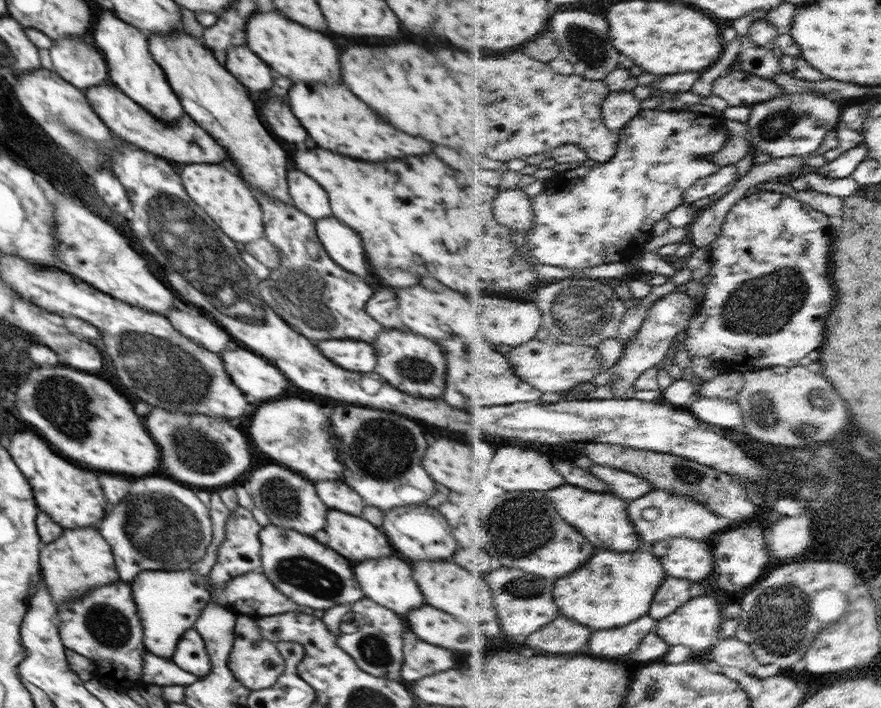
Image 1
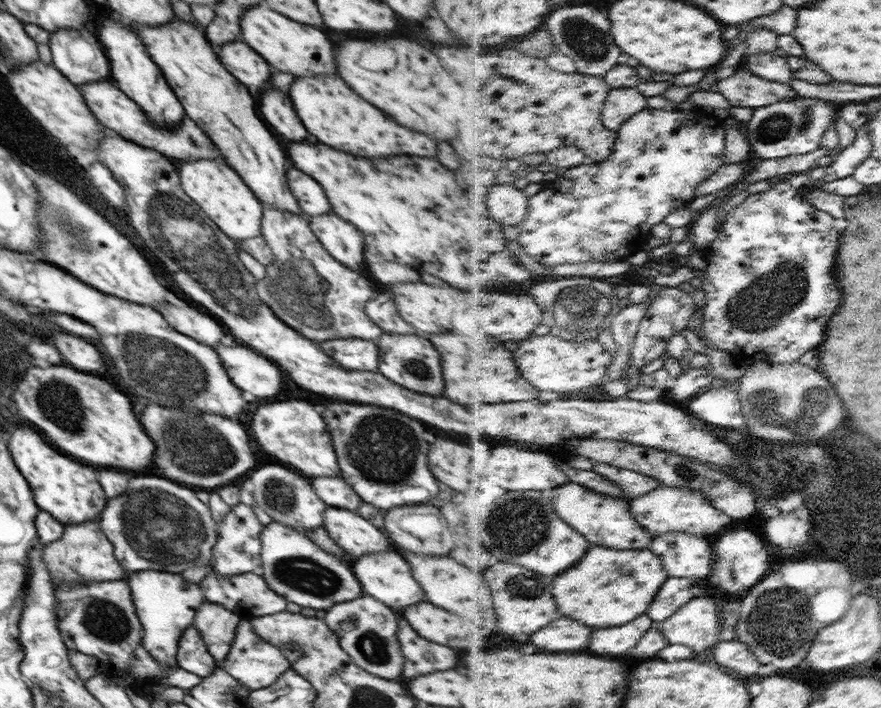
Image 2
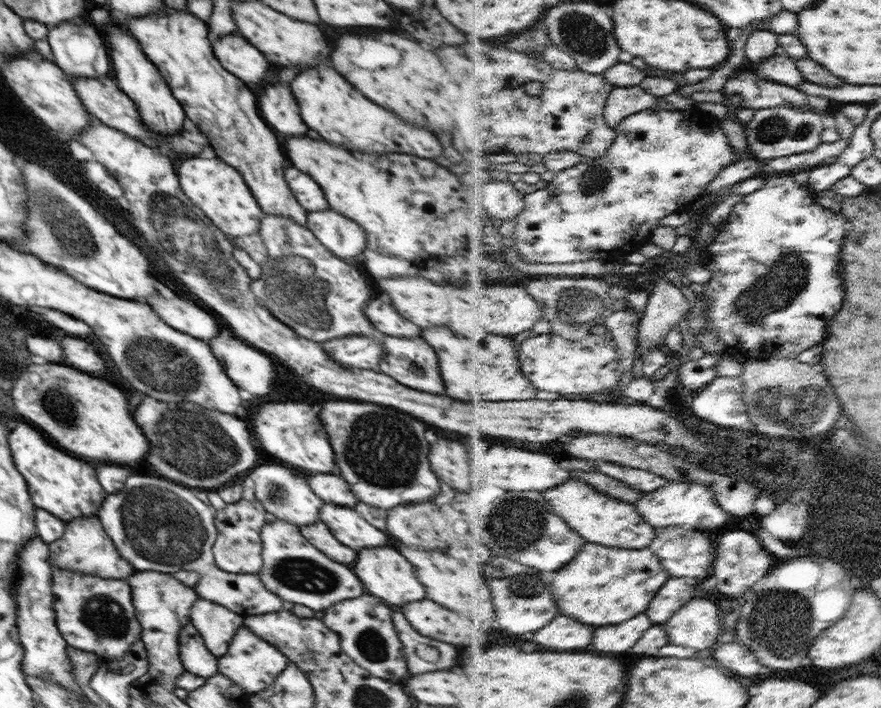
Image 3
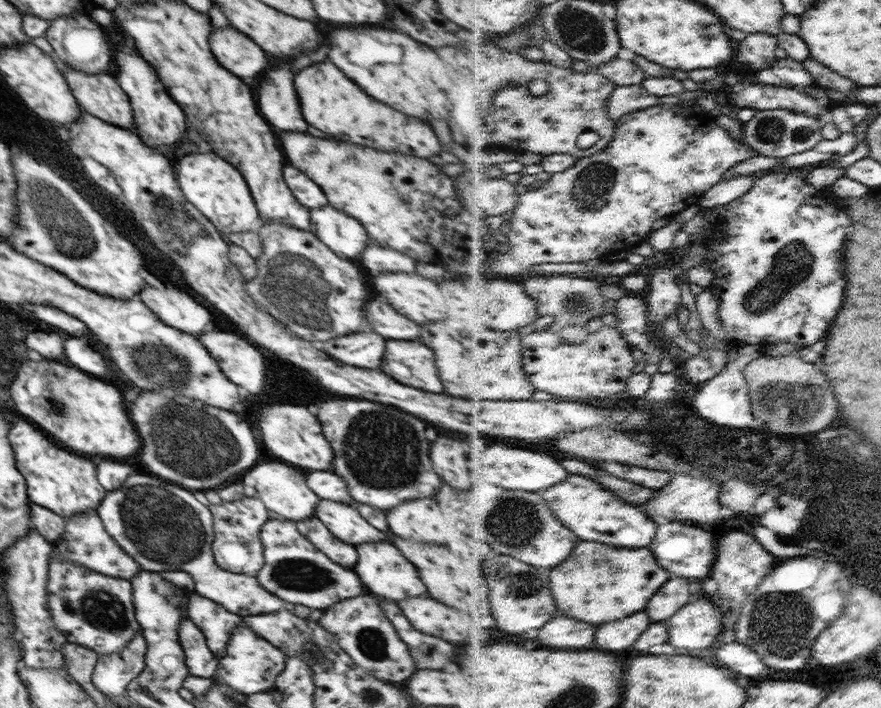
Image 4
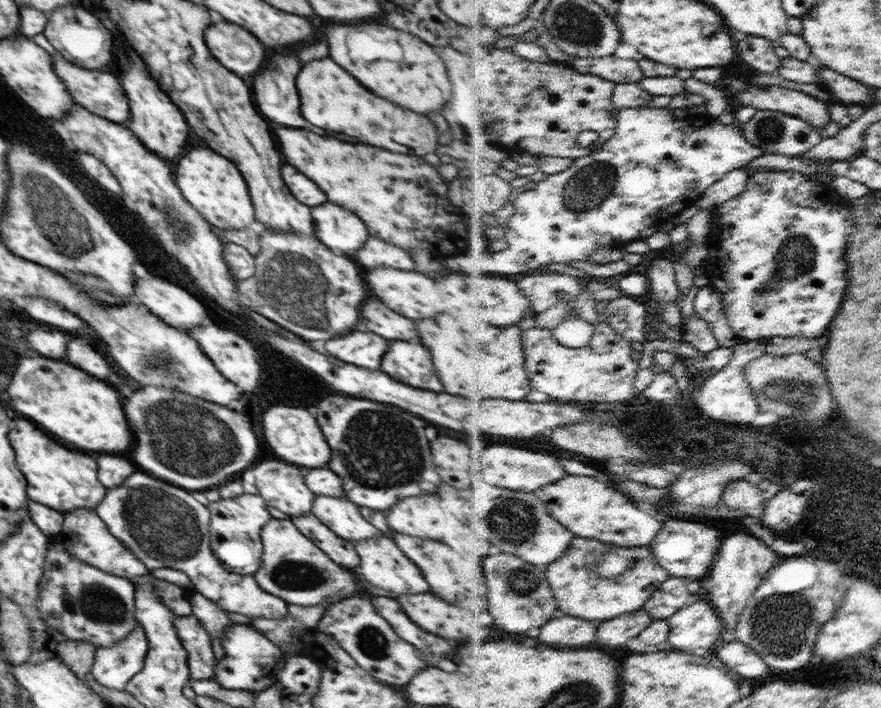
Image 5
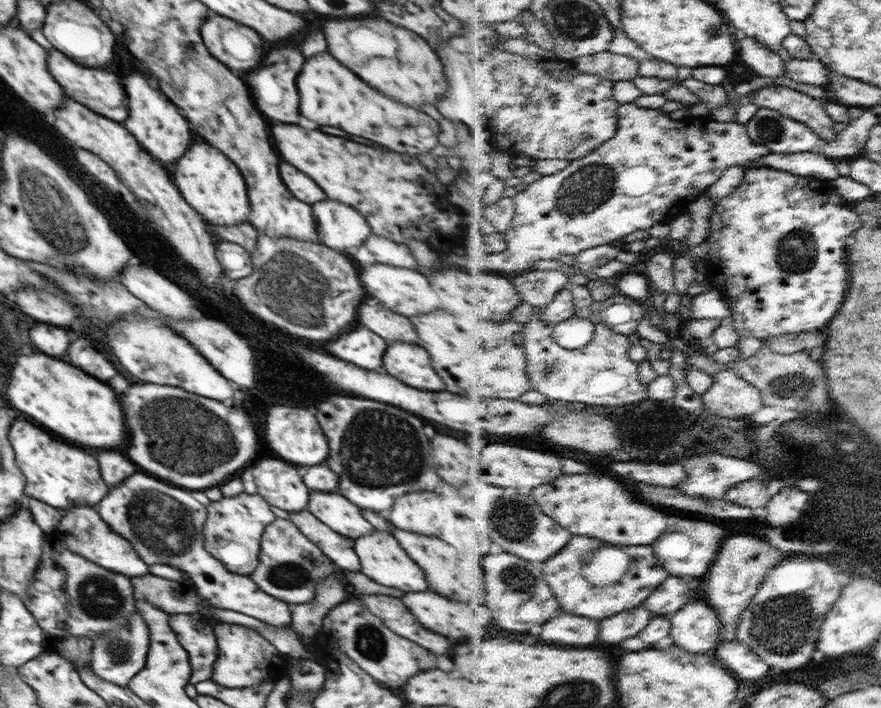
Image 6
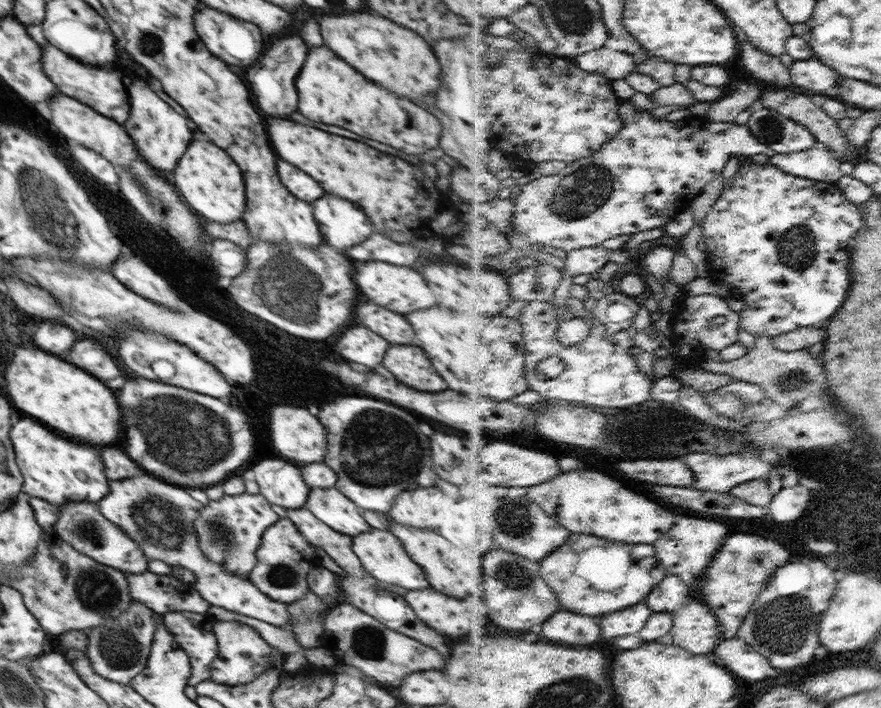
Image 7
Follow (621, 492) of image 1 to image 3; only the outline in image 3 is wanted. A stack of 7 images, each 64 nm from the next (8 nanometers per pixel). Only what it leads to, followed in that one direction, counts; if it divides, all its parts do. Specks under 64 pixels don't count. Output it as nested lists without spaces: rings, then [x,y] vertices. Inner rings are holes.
[[[604,461],[597,464],[600,464],[598,470],[628,482],[631,488],[642,490],[644,495],[648,494],[648,492],[655,492],[655,490],[667,486],[669,483],[669,480],[664,476],[658,476],[654,472],[646,472],[646,470],[640,470],[640,468],[626,468],[626,466],[618,463]]]

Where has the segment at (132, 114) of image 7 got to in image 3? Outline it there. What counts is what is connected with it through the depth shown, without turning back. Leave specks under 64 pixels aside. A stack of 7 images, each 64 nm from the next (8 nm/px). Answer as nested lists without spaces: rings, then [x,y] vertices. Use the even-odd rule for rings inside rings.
[[[101,28],[104,39],[110,44],[111,75],[117,82],[118,88],[134,101],[138,106],[138,114],[145,127],[159,136],[174,136],[178,130],[182,130],[182,124],[186,120],[186,114],[178,100],[172,96],[164,77],[146,58],[145,52],[141,49],[140,43],[127,31],[120,28]]]

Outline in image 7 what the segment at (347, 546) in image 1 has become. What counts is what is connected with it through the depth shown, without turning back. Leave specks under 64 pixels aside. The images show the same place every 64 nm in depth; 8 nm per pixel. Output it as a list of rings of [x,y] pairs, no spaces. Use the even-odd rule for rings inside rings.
[[[312,488],[305,507],[318,520],[334,528],[336,532],[358,536],[368,532],[366,520],[360,516],[360,510],[354,502],[350,502],[336,488]]]

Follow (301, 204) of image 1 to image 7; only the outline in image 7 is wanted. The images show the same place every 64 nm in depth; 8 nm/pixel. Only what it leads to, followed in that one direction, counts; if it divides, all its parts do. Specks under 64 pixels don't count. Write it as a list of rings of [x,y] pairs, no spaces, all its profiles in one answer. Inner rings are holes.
[[[278,160],[276,170],[278,170],[281,183],[300,200],[311,203],[325,193],[321,184],[312,180],[310,176],[306,176],[306,172],[294,168],[292,164],[288,164],[284,160]]]

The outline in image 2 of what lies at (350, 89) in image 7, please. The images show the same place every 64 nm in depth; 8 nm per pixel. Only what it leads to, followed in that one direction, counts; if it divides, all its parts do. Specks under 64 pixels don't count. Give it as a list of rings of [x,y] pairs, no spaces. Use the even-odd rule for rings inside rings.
[[[304,76],[304,78],[296,78],[290,86],[290,98],[292,98],[294,110],[298,112],[298,118],[304,122],[308,132],[314,134],[322,144],[328,144],[332,148],[338,148],[338,150],[344,150],[344,152],[350,152],[350,154],[356,154],[356,156],[370,156],[370,158],[390,156],[390,154],[432,158],[432,156],[436,156],[436,152],[445,152],[444,148],[438,150],[436,140],[432,140],[430,136],[420,134],[420,132],[412,132],[412,130],[400,126],[390,116],[386,116],[384,112],[380,112],[378,108],[374,108],[372,104],[362,100],[354,90],[350,90],[346,86],[346,82],[340,76]]]

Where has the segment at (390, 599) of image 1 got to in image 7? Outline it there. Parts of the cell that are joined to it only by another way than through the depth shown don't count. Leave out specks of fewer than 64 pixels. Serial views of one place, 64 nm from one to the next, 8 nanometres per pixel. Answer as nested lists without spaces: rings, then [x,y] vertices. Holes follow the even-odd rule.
[[[372,528],[370,532],[354,536],[352,550],[354,550],[354,554],[358,554],[358,559],[362,560],[361,564],[366,568],[366,572],[370,572],[380,582],[396,584],[396,586],[402,586],[406,590],[422,590],[422,588],[430,586],[424,572],[422,572],[422,568],[408,558],[408,554],[404,552],[400,540],[396,536],[392,536],[390,532],[386,532],[386,530]]]

